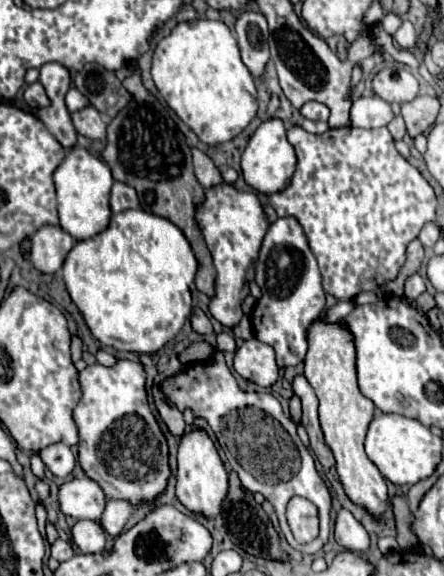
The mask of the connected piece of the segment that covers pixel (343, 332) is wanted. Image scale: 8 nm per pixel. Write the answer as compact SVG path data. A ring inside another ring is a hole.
M317 319L309 327L309 351L305 355L305 379L315 389L319 399L319 419L325 433L325 441L335 455L335 469L339 481L347 493L347 497L365 509L377 523L389 507L389 491L387 481L381 477L379 469L369 461L363 449L363 441L367 435L367 427L373 419L375 405L371 399L363 397L357 387L355 373L355 347L347 329L339 323L323 323Z

